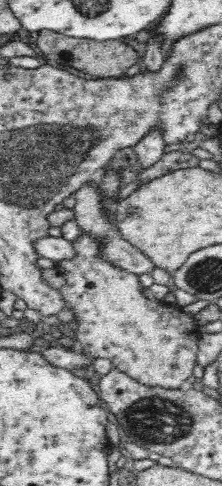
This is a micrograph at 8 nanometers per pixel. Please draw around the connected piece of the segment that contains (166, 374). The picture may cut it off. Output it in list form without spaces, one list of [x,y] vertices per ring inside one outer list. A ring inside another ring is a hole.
[[[82,230],[82,233],[70,242],[74,248],[74,257],[56,261],[55,267],[65,279],[65,284],[58,289],[58,292],[66,302],[66,307],[72,310],[74,320],[78,324],[74,338],[76,342],[94,359],[97,357],[109,359],[114,368],[118,368],[144,385],[166,389],[185,386],[186,379],[192,375],[197,360],[199,332],[193,316],[182,312],[178,305],[173,306],[158,299],[148,299],[143,292],[144,287],[140,283],[139,276],[124,271],[101,257],[103,243],[97,237],[92,237],[87,231]]]

